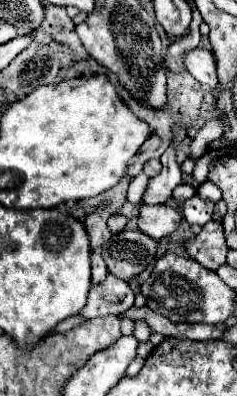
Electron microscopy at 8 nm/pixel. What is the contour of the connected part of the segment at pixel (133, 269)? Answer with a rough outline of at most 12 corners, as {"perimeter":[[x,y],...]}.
{"perimeter":[[140,230],[114,234],[100,248],[122,280],[144,272],[158,242]]}

